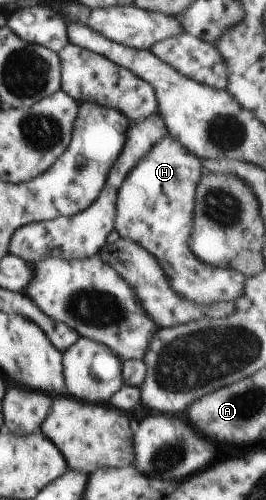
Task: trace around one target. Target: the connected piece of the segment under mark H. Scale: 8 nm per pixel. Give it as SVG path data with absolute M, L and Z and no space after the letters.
M171 135L160 139L121 184L113 228L157 258L169 285L183 299L194 304L234 301L244 294L246 277L233 268L204 264L189 247L195 192L203 172L202 161Z

